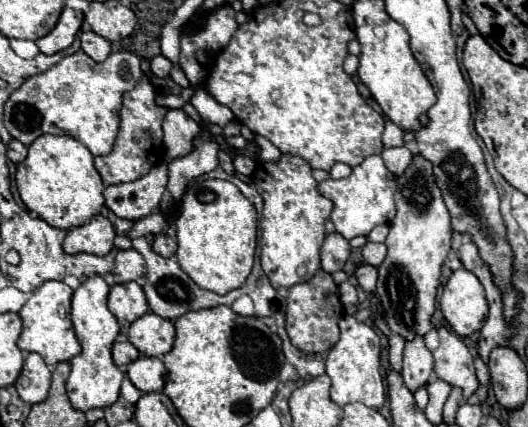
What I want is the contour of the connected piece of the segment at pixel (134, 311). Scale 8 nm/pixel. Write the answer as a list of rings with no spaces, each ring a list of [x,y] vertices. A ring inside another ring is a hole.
[[[126,282],[126,284],[114,284],[110,288],[108,308],[118,320],[134,322],[136,318],[148,312],[148,302],[138,282]]]

